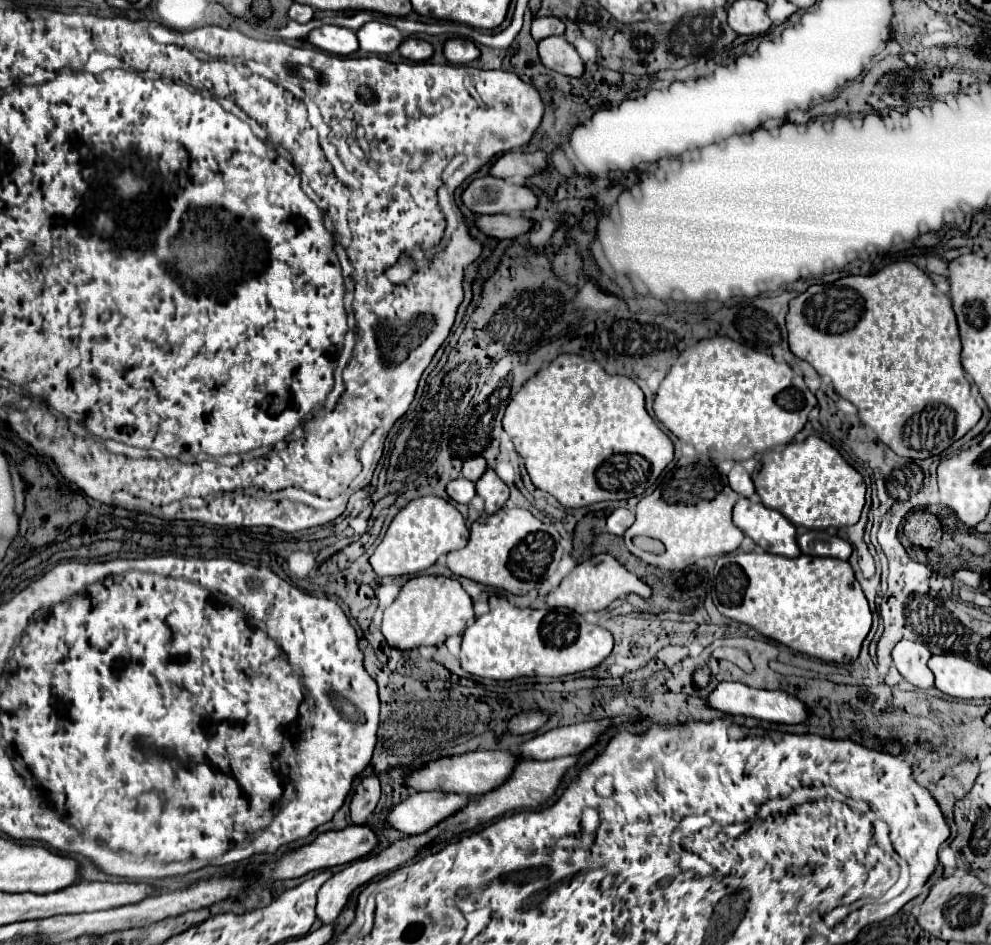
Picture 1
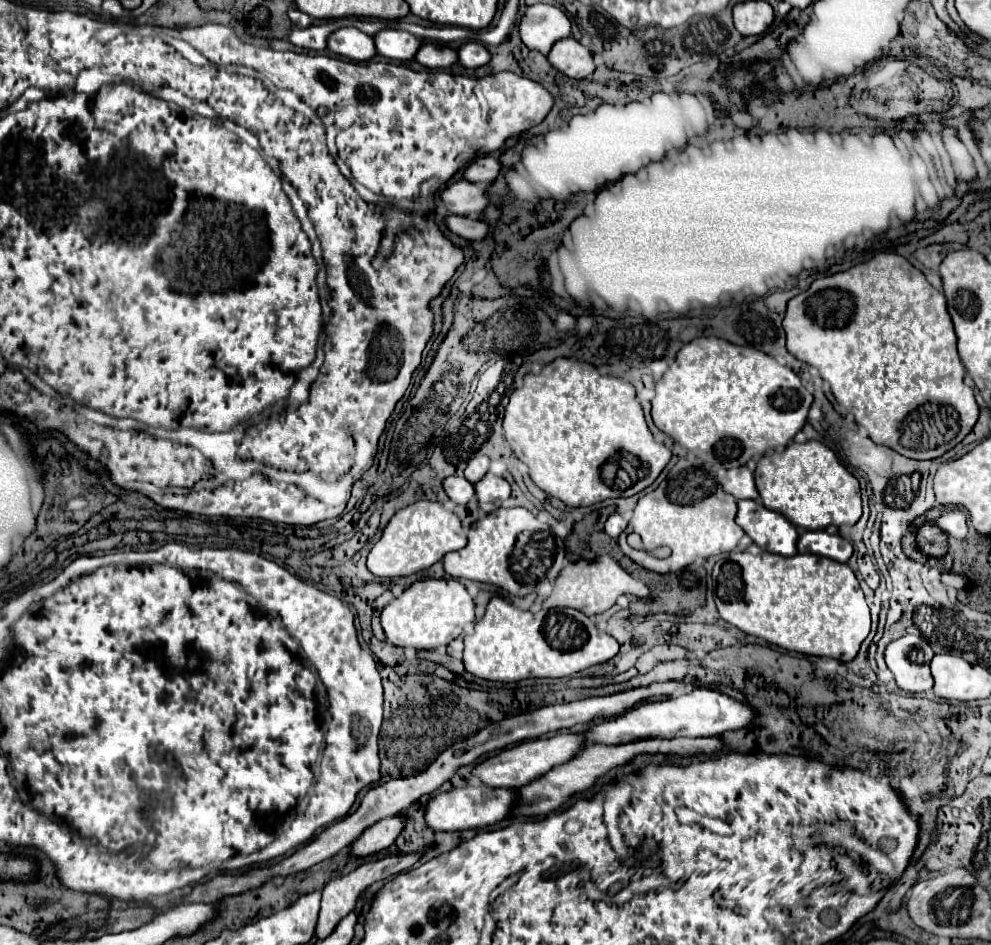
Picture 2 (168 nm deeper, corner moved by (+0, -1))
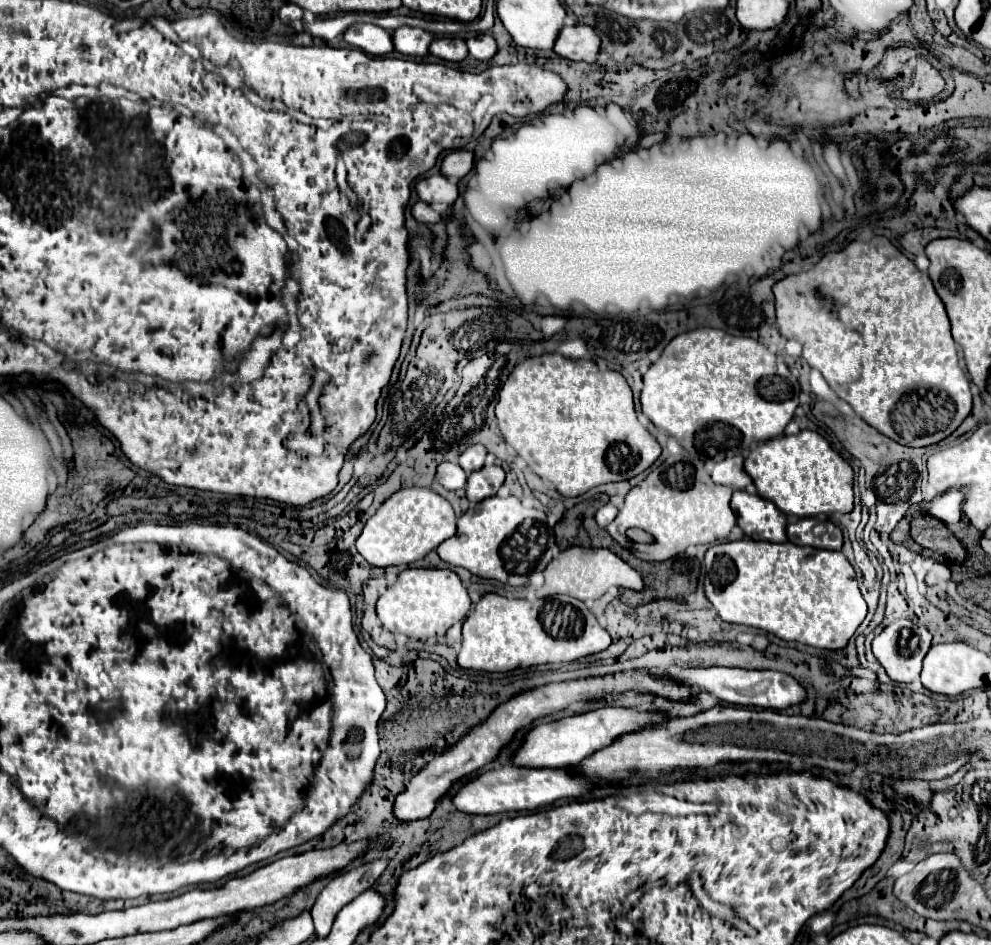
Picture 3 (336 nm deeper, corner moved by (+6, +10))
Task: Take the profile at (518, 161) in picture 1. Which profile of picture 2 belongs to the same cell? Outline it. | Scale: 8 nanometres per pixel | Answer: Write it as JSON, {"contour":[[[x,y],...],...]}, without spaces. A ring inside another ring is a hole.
{"contour":[[[481,156],[465,170],[465,180],[471,180],[475,184],[493,182],[499,176],[499,172],[501,172],[501,162],[497,158]]]}

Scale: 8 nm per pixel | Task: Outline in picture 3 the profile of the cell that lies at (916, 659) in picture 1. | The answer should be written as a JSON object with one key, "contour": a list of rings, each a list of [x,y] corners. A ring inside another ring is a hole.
{"contour":[[[899,619],[899,621],[889,623],[879,635],[875,635],[871,645],[873,645],[873,655],[885,667],[887,675],[893,681],[897,681],[897,683],[913,683],[915,679],[919,679],[923,655],[931,647],[931,633],[925,627],[919,627],[919,625],[911,623],[909,619]]]}

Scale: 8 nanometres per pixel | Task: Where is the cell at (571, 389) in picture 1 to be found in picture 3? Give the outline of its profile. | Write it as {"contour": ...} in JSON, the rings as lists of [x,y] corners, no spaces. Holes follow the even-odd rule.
{"contour":[[[549,353],[521,361],[501,389],[495,413],[507,445],[511,445],[541,479],[551,481],[565,497],[583,495],[603,483],[631,479],[643,473],[661,455],[659,443],[635,417],[633,393],[623,375],[617,371],[599,371],[589,359],[569,359],[559,353]]]}

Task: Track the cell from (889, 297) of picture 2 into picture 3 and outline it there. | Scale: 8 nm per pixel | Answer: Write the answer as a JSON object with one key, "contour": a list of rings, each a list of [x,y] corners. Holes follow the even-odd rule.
{"contour":[[[873,237],[869,241],[851,241],[843,251],[827,253],[807,273],[797,273],[797,275],[783,277],[781,281],[777,281],[773,285],[773,293],[775,293],[775,309],[777,309],[777,327],[779,327],[779,333],[785,339],[795,339],[797,343],[801,343],[801,347],[803,347],[801,357],[813,369],[821,371],[821,375],[825,377],[825,381],[829,383],[829,387],[843,401],[847,401],[857,415],[861,415],[871,427],[875,427],[877,431],[881,431],[889,439],[901,443],[901,445],[909,445],[909,447],[927,447],[927,445],[939,443],[941,439],[945,439],[947,435],[951,435],[963,423],[963,419],[971,413],[969,379],[963,373],[963,369],[959,367],[957,347],[955,347],[955,341],[953,341],[951,331],[949,331],[949,317],[947,317],[945,307],[943,307],[943,303],[941,303],[941,299],[939,299],[935,291],[928,275],[928,270],[922,272],[917,269],[915,263],[911,259],[907,259],[889,239],[885,239],[885,237]]]}

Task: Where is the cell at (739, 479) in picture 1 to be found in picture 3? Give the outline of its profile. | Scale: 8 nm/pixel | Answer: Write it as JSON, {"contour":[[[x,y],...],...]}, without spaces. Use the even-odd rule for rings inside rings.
{"contour":[[[741,455],[717,463],[711,477],[715,483],[727,485],[733,489],[745,489],[751,483],[751,477],[743,469],[743,457]]]}

